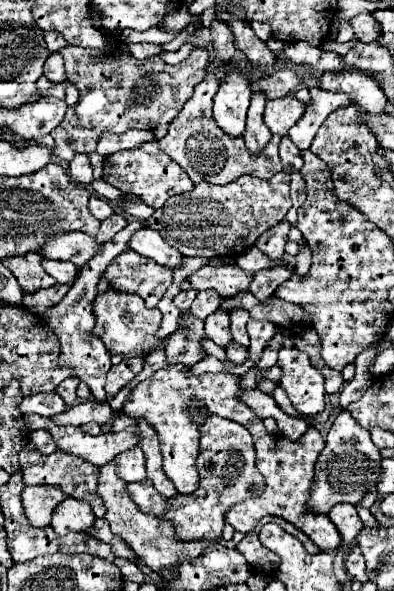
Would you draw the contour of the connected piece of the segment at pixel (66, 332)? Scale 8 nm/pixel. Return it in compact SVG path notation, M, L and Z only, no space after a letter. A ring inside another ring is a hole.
M134 220L130 222L124 230L120 230L116 234L116 238L110 238L104 246L102 246L102 252L96 254L88 264L82 266L82 272L80 272L80 278L76 280L76 284L68 290L68 294L62 298L60 304L56 304L54 308L46 310L44 312L44 320L46 324L50 326L50 330L58 336L60 340L60 360L58 360L58 366L62 368L72 368L74 374L84 380L90 390L92 390L92 396L96 402L106 402L106 392L104 392L104 382L106 382L106 372L110 370L112 362L112 354L106 350L104 342L100 342L100 338L94 338L92 334L92 326L94 326L94 318L92 318L92 300L96 298L98 290L98 280L100 280L100 274L106 270L106 266L112 262L114 256L122 254L128 250L128 236L132 236L140 226L144 226L140 220Z

